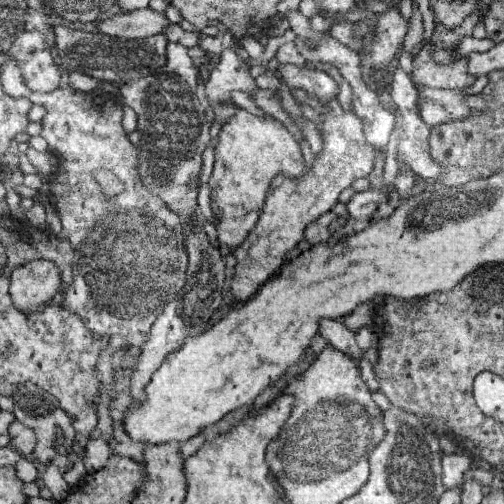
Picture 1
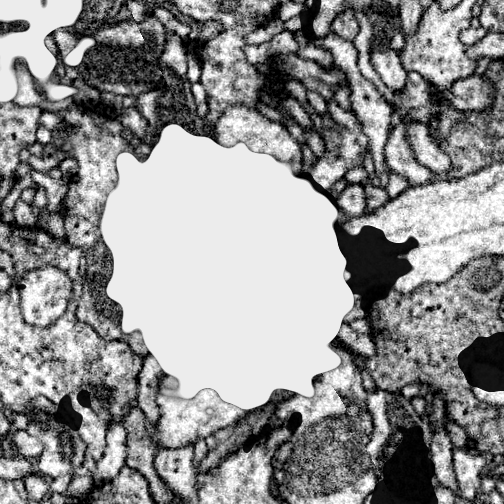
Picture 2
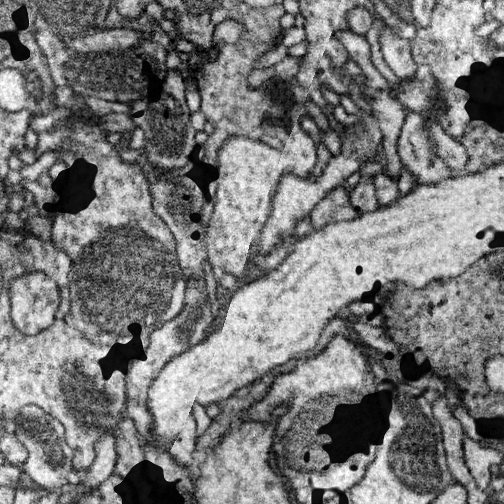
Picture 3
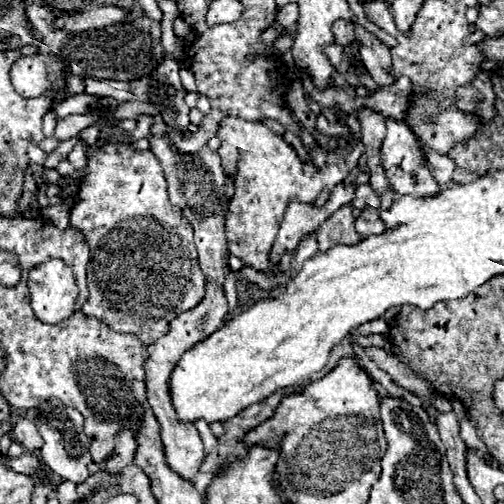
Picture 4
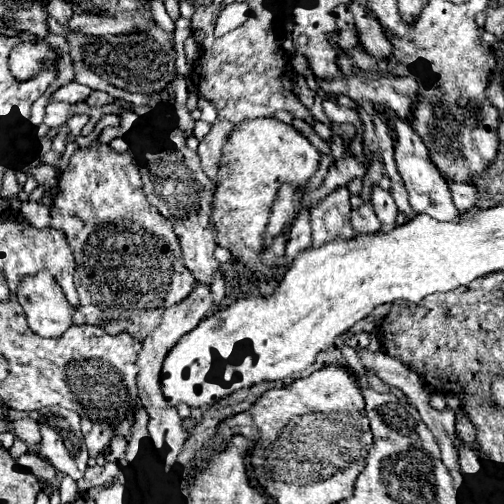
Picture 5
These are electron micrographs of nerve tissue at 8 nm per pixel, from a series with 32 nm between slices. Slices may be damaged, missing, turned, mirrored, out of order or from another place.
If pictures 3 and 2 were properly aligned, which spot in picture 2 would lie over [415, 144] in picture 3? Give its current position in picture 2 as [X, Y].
[403, 151]

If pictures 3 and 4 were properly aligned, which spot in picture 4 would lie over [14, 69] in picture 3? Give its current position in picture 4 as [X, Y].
[31, 57]

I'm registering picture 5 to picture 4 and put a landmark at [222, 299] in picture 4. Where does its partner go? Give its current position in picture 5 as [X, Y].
[210, 290]

